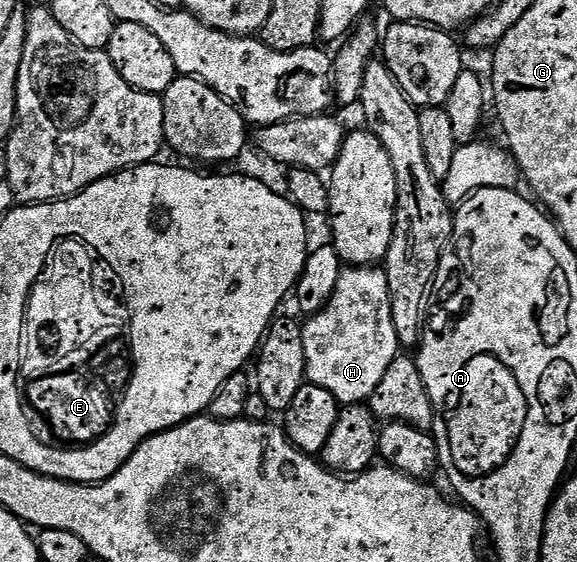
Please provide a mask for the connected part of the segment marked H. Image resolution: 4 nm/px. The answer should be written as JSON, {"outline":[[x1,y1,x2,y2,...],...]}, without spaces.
{"outline":[[358,265,342,268,335,295,321,312,312,314,303,325,303,347,305,348,305,375,308,384,331,391,342,406,368,402,373,392,383,383,387,367,399,356,399,342,395,331,395,319,391,315,391,291,384,268]]}

